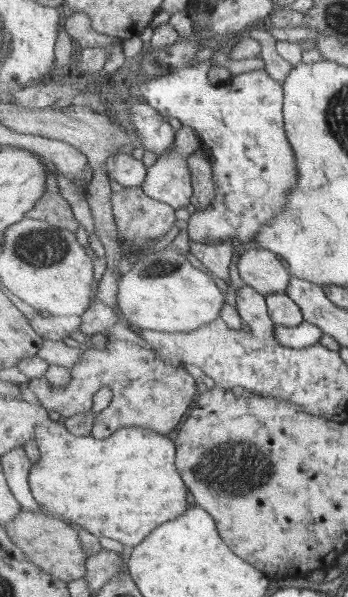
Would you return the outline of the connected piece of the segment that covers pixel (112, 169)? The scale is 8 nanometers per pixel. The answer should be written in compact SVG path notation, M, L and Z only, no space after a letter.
M130 153L113 154L106 163L106 170L110 179L125 188L142 186L149 172L145 163Z

